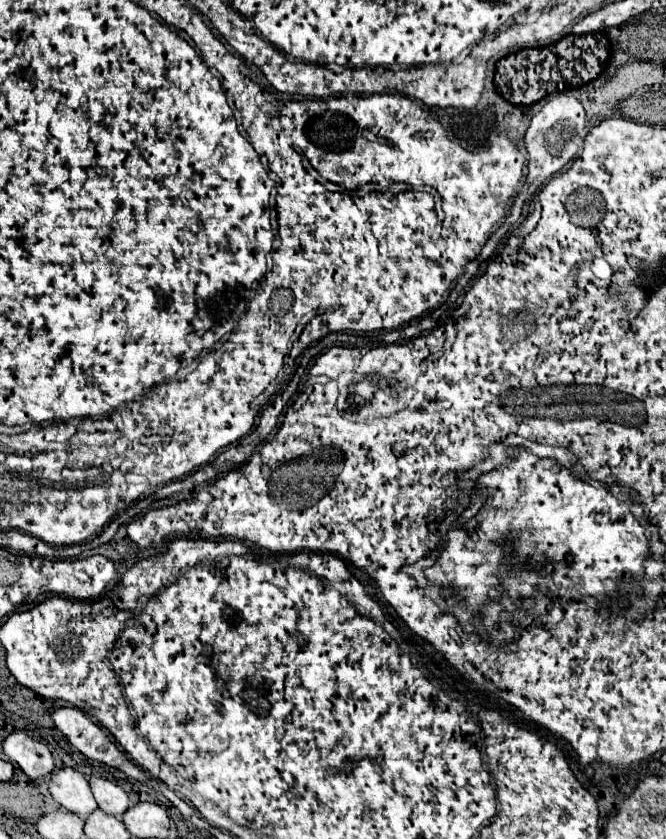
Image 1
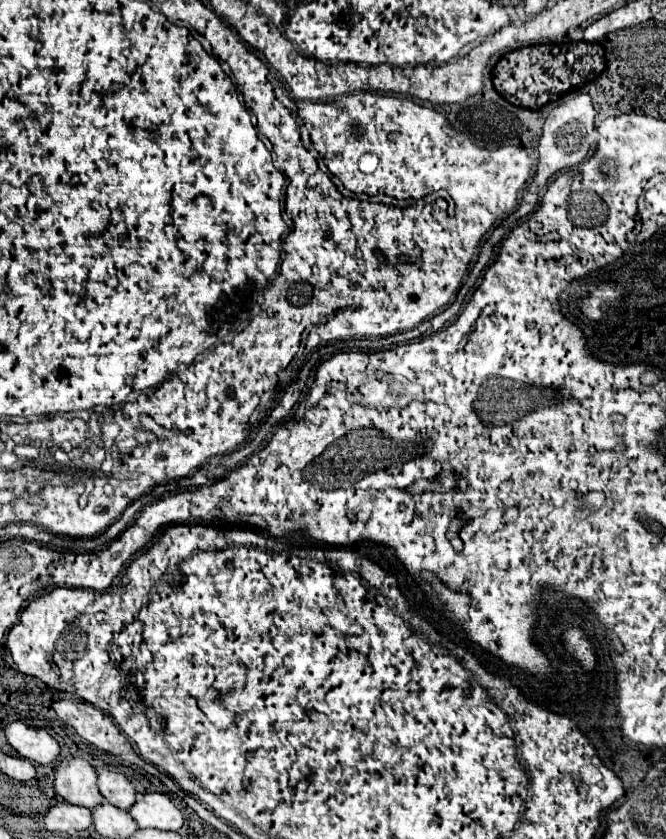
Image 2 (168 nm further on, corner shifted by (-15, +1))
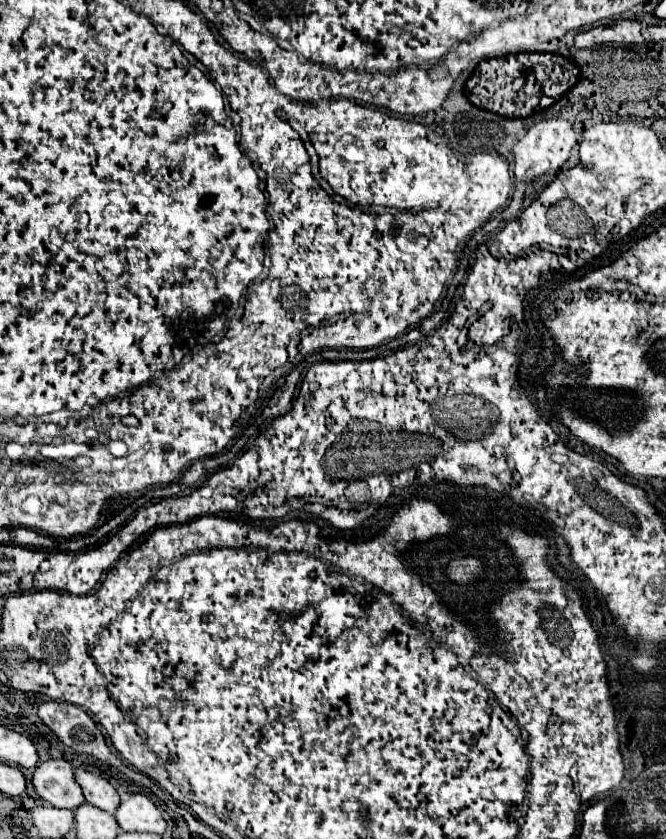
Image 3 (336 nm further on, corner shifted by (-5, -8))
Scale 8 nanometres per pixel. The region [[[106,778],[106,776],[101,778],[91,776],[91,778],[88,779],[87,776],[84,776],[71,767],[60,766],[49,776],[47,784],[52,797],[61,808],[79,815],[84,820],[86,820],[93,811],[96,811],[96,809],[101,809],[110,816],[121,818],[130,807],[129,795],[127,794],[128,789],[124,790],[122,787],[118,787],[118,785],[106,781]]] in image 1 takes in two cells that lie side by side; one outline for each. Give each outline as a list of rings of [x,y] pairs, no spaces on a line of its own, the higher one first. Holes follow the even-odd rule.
[[[68,766],[58,767],[47,780],[49,791],[63,809],[86,820],[98,803],[92,794],[87,776]]]
[[[91,776],[89,785],[95,797],[98,808],[104,813],[121,818],[125,811],[130,807],[128,789],[122,789],[110,781],[106,781],[106,776],[98,778]]]

